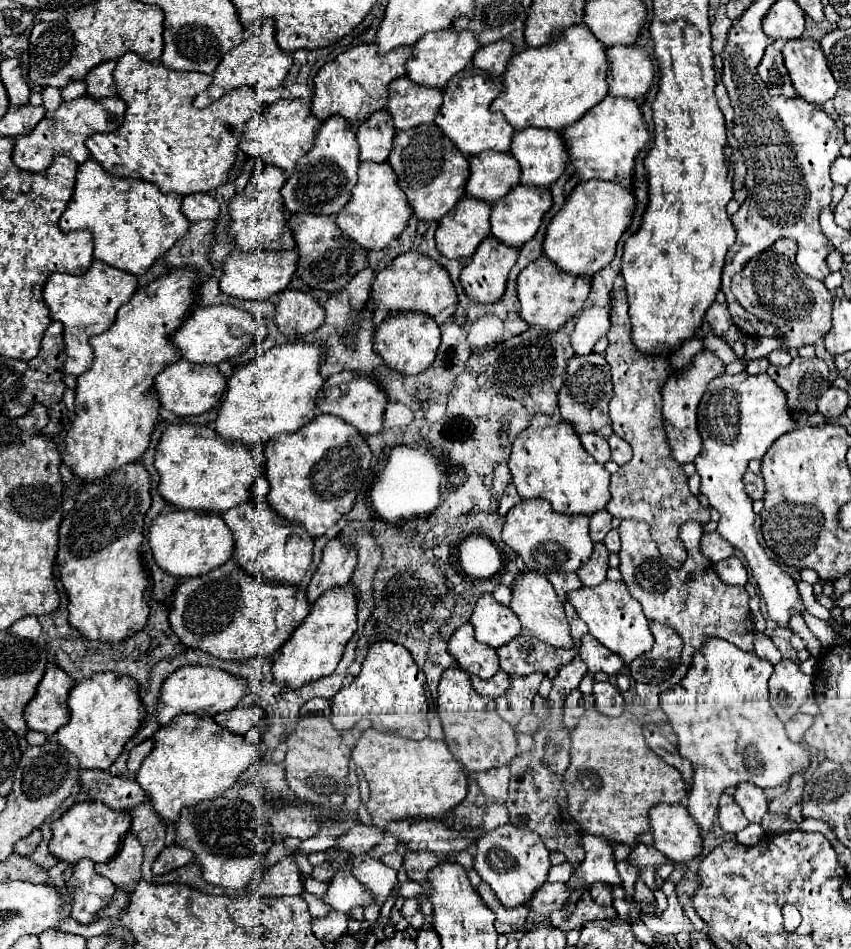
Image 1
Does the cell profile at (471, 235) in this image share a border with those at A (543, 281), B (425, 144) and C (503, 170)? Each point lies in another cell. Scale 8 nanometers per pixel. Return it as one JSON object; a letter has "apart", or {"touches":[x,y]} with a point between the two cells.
{"A":"apart","B":{"touches":[452,208]},"C":{"touches":[478,198]}}

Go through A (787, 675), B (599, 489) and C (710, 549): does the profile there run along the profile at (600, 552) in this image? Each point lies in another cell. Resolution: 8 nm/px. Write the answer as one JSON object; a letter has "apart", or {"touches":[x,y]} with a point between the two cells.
{"A":"apart","B":"apart","C":"apart"}

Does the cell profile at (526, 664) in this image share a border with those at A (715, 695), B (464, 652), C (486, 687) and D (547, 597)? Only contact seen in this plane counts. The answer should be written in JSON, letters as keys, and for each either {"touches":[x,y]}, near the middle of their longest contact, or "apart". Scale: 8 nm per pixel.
{"A":"apart","B":{"touches":[498,659]},"C":{"touches":[505,671]},"D":{"touches":[547,644]}}

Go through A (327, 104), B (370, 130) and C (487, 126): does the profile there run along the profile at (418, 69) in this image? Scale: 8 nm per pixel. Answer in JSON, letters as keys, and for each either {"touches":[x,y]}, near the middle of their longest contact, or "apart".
{"A":{"touches":[408,60]},"B":"apart","C":{"touches":[455,75]}}

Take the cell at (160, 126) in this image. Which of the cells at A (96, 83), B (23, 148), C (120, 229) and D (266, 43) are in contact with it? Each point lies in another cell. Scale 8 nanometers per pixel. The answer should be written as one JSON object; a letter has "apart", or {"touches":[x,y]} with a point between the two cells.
{"A":{"touches":[113,79]},"B":{"touches":[107,132]},"C":{"touches":[135,178]},"D":{"touches":[220,96]}}

